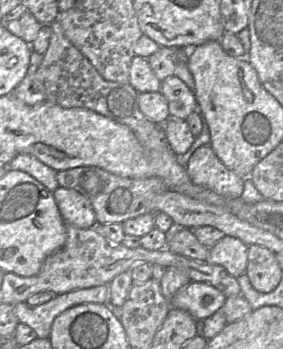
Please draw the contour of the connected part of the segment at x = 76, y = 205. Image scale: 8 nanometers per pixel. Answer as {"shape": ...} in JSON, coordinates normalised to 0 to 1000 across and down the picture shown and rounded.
{"shape":[[[208,533],[184,556],[233,642],[286,656],[339,650],[343,630],[329,593],[286,553]]]}

